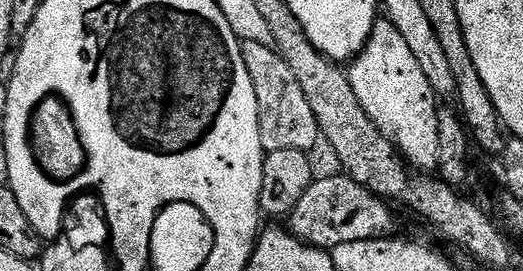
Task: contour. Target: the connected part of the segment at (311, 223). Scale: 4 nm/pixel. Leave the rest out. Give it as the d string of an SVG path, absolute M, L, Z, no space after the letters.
M318 176L307 187L307 191L303 191L303 199L295 203L287 218L287 228L304 244L335 251L340 245L388 238L393 229L393 213L388 207L390 208L377 194L347 176Z

